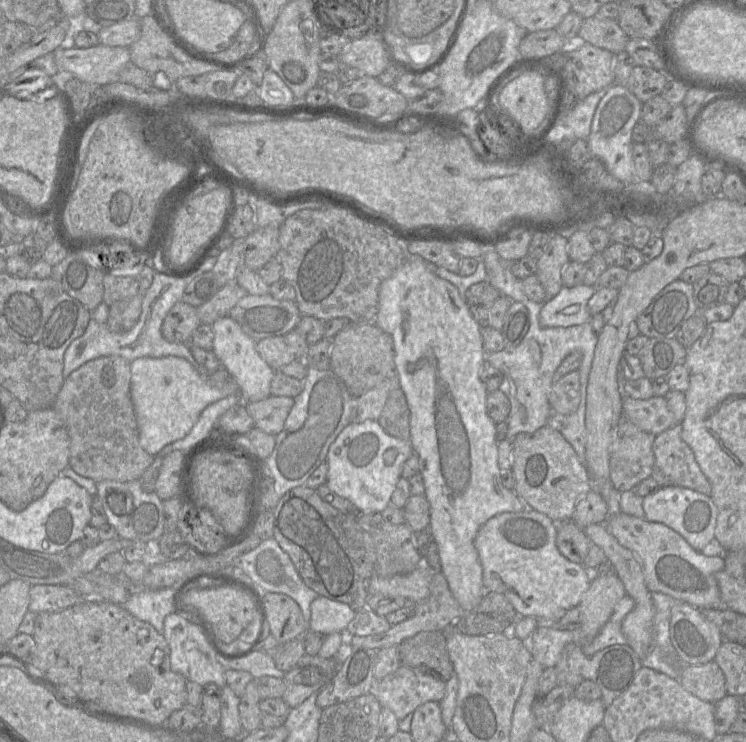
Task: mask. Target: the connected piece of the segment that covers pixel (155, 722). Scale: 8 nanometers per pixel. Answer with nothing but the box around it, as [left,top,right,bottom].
[29,599,187,726]

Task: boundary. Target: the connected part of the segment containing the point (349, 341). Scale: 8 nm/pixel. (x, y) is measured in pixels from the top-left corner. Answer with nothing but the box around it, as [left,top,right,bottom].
[330,321,397,397]

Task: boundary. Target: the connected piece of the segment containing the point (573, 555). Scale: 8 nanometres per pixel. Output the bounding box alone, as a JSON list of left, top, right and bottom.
[556,521,591,564]

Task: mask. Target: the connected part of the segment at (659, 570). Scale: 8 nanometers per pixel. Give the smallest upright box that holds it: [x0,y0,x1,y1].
[605,512,724,609]

